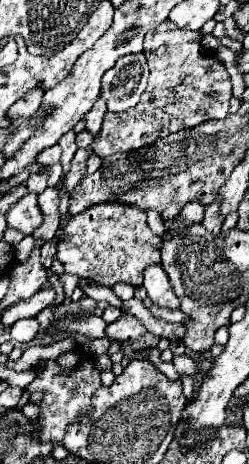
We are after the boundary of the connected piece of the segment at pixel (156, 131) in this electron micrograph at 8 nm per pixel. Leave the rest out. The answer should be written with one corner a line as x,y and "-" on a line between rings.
164,21
158,27
154,27
152,31
146,33
144,39
144,55
148,59
148,67
150,67
150,77
148,77
148,87
142,93
140,101
136,107
122,111
122,113
106,113
104,117
104,125
102,131
94,137
92,141
92,151
100,157
108,157
114,155
118,151
132,151
132,149
140,149
144,145
154,143
156,139
162,139
170,133
176,133
182,129
184,121
186,121
186,129
196,127
204,121
210,119
224,119
228,115
228,101
232,97
232,83
230,83
230,75
226,71
226,67
222,65
222,61
218,61
216,55
202,55
202,35
198,31
184,31
184,29
176,29
172,27
172,23

